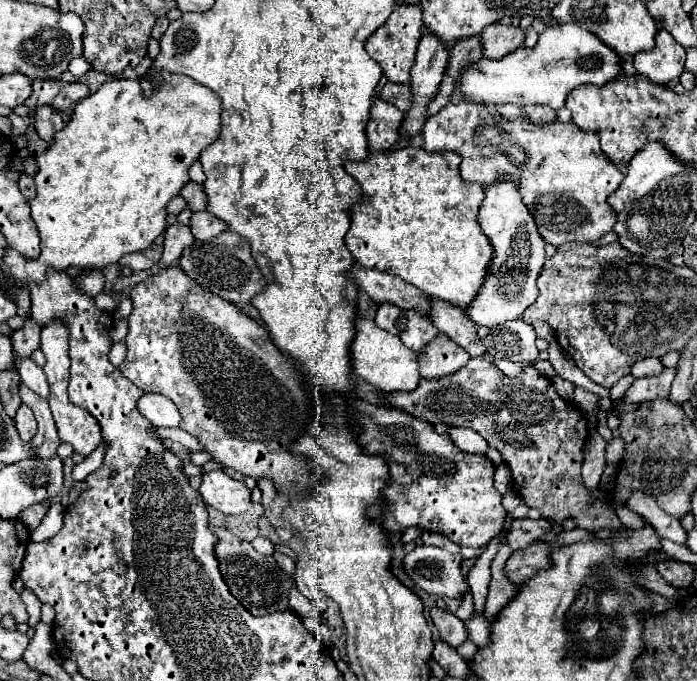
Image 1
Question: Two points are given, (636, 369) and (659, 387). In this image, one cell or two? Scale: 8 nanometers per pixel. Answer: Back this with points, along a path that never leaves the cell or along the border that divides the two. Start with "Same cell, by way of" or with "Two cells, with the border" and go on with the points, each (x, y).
Two cells, with the border (634, 379), (658, 376), (659, 374), (661, 374), (664, 368)

